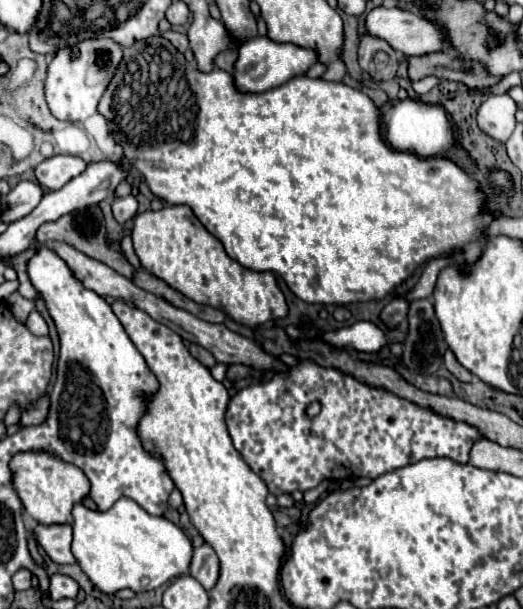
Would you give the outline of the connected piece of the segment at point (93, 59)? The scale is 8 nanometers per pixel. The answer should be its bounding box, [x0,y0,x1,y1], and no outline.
[45,38,123,122]

